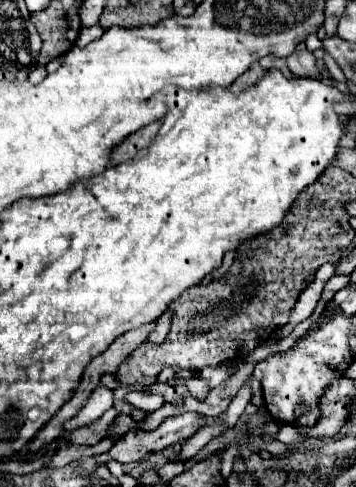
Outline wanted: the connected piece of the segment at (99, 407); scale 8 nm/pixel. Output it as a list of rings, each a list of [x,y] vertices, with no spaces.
[[[102,384],[96,386],[96,390],[90,392],[84,408],[72,420],[66,420],[62,428],[68,432],[74,432],[80,426],[88,426],[96,422],[108,408],[112,408],[112,402],[114,402],[114,392]]]

